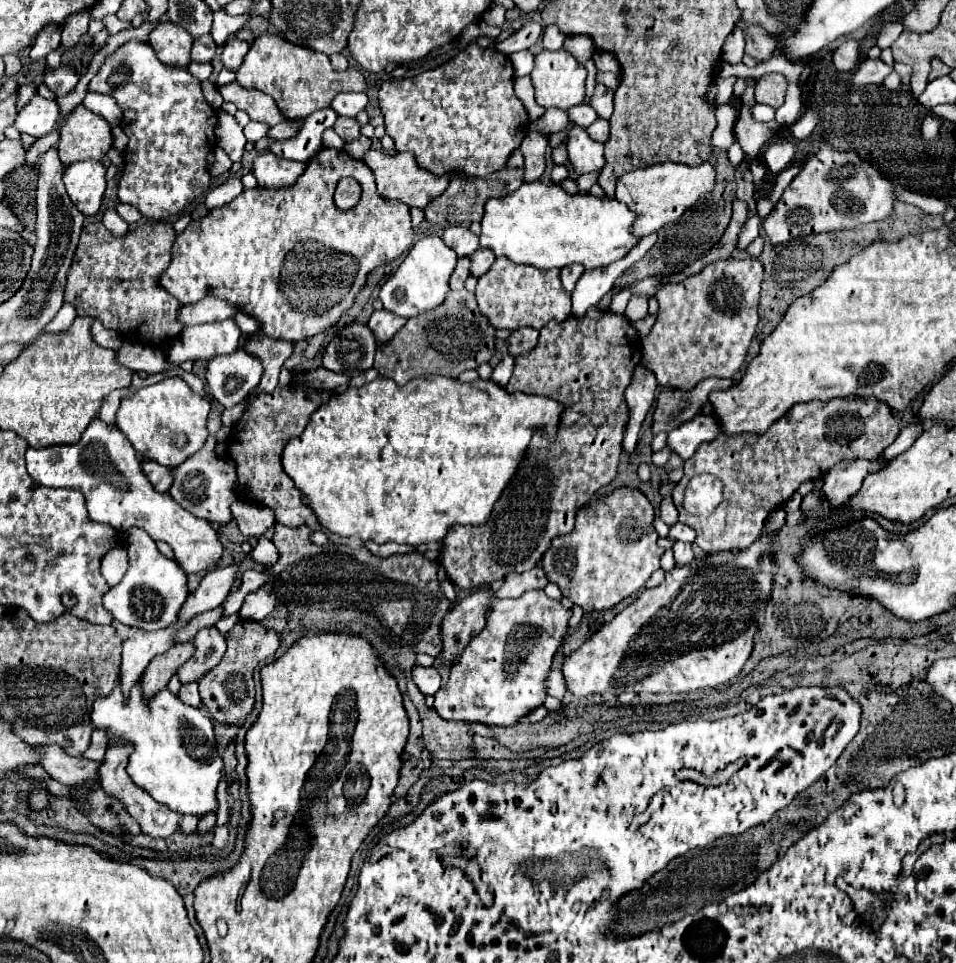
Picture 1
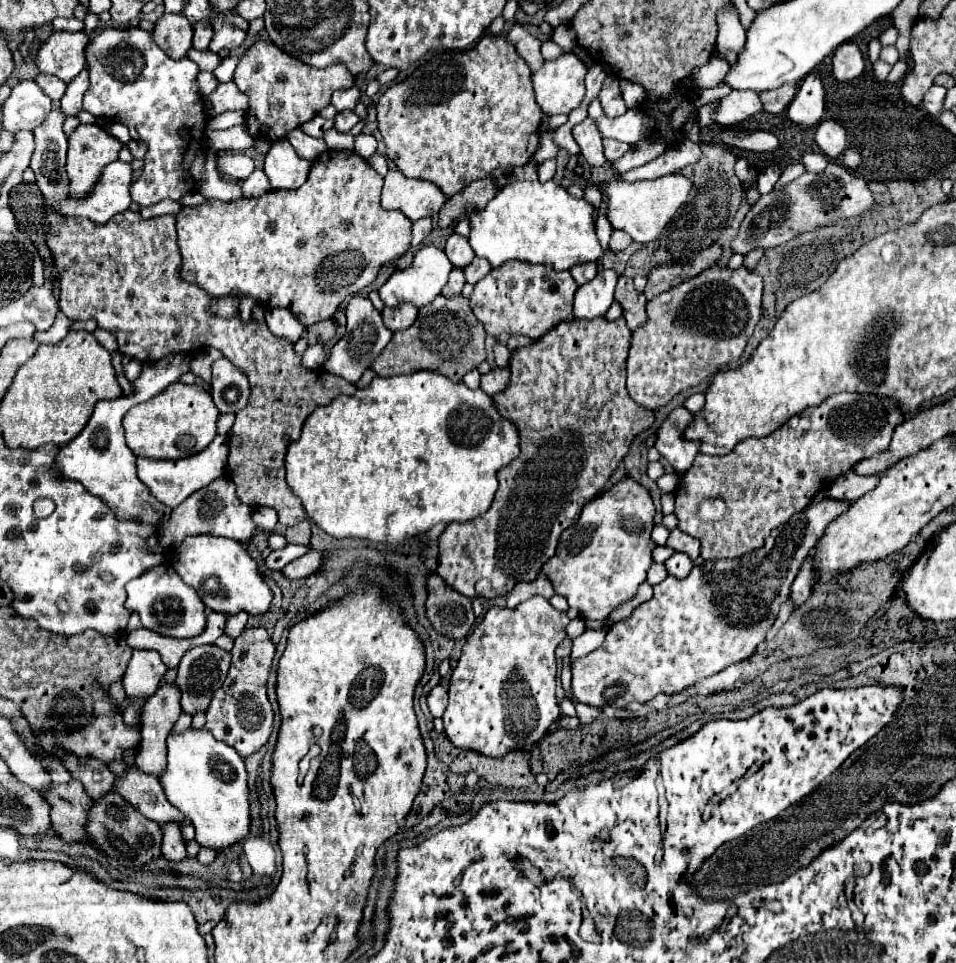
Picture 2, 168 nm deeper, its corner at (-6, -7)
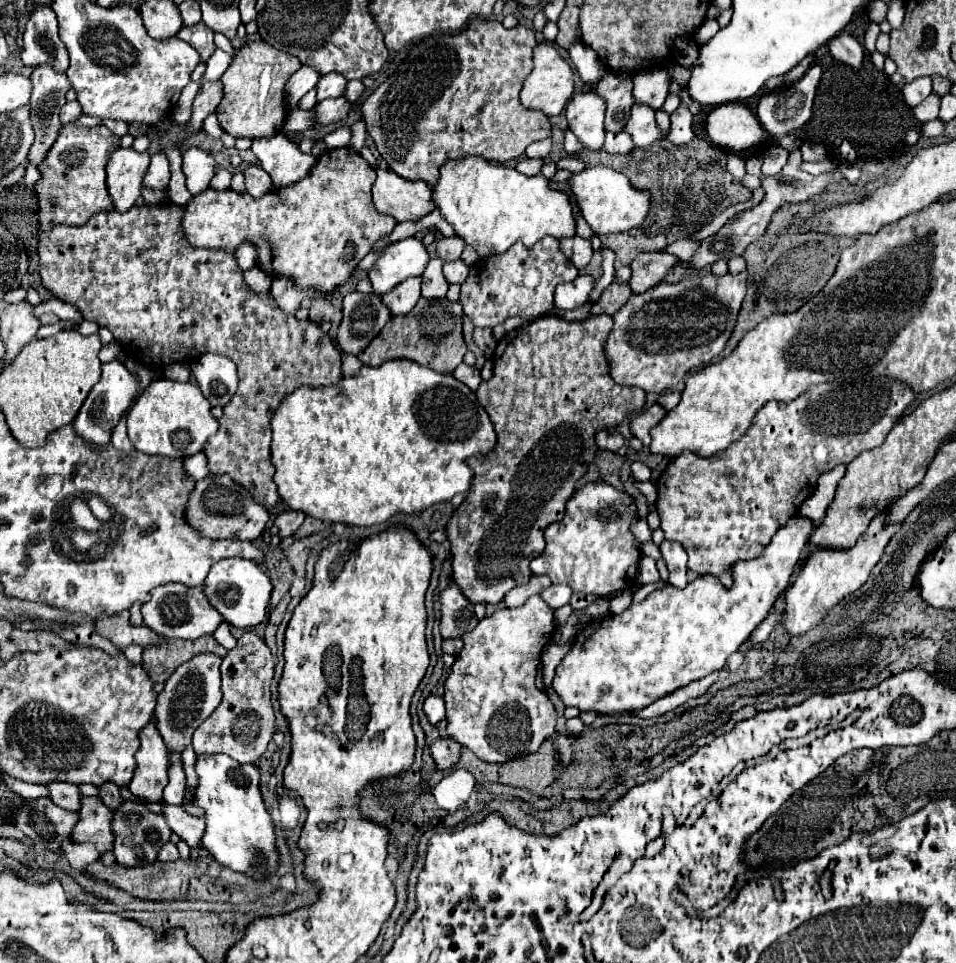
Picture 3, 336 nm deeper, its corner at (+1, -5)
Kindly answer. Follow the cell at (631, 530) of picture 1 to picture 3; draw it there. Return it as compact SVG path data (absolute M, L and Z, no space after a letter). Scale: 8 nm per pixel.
M588 482L580 486L566 504L566 514L560 522L550 524L544 530L546 550L530 560L532 574L546 574L554 584L570 584L574 592L588 592L594 596L614 596L634 584L640 552L634 548L634 538L630 534L630 524L636 522L636 508L630 504L626 494L618 492L606 482Z

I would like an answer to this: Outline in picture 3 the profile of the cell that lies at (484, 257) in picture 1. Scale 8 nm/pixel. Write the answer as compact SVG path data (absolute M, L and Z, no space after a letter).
M460 260L444 262L442 270L444 270L444 276L446 276L448 284L462 284L466 280L468 272L470 272L470 268L464 262L460 262Z

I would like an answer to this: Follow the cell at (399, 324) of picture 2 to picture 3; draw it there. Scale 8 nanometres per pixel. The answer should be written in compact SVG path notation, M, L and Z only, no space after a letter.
M422 276L406 278L398 286L394 286L388 294L384 294L382 300L390 308L392 314L410 312L410 308L414 308L414 304L420 298L420 284L422 284Z

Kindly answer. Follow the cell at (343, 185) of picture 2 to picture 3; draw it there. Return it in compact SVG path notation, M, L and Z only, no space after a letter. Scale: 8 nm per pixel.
M352 148L326 150L304 180L268 192L266 196L262 196L262 200L254 200L248 194L240 196L234 190L218 192L212 188L192 196L192 200L186 206L182 226L186 228L190 244L194 244L196 248L226 250L234 254L240 242L250 240L258 250L258 266L262 270L268 270L268 274L272 276L284 274L292 278L298 288L316 286L322 288L324 294L330 294L352 276L356 264L370 252L372 244L396 226L396 220L392 216L380 214L372 204L370 188L374 180L376 172L356 150Z

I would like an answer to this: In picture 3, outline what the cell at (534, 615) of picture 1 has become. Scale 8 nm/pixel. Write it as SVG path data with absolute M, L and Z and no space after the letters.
M540 596L518 608L502 608L462 636L464 648L444 686L448 734L470 748L480 760L504 764L524 758L556 732L556 710L536 688L540 654L554 634L554 612Z

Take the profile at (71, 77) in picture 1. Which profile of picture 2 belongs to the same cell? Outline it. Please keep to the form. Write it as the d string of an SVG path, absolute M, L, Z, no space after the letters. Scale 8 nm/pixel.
M83 32L51 34L41 44L35 64L43 74L53 74L69 84L85 68L85 44L87 34Z

